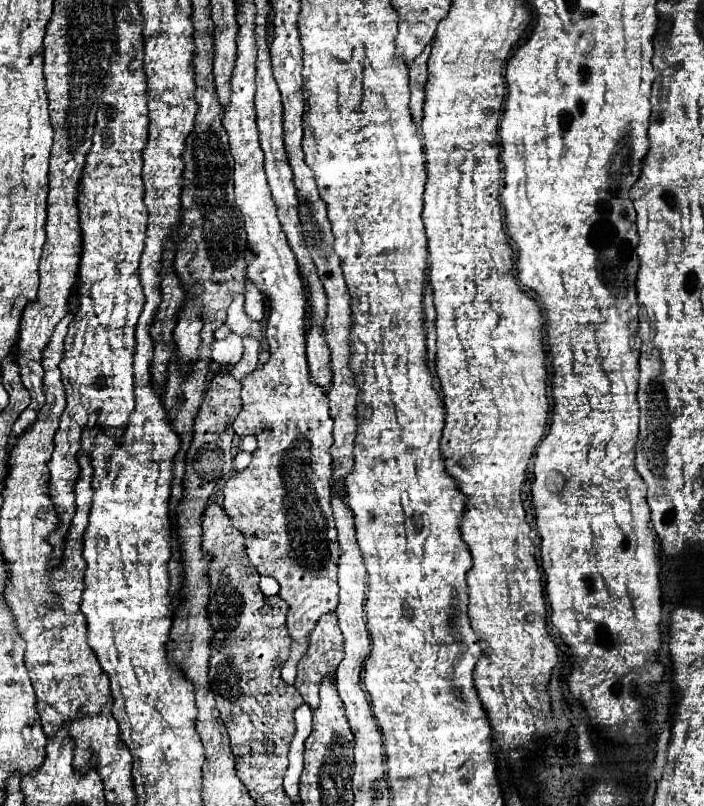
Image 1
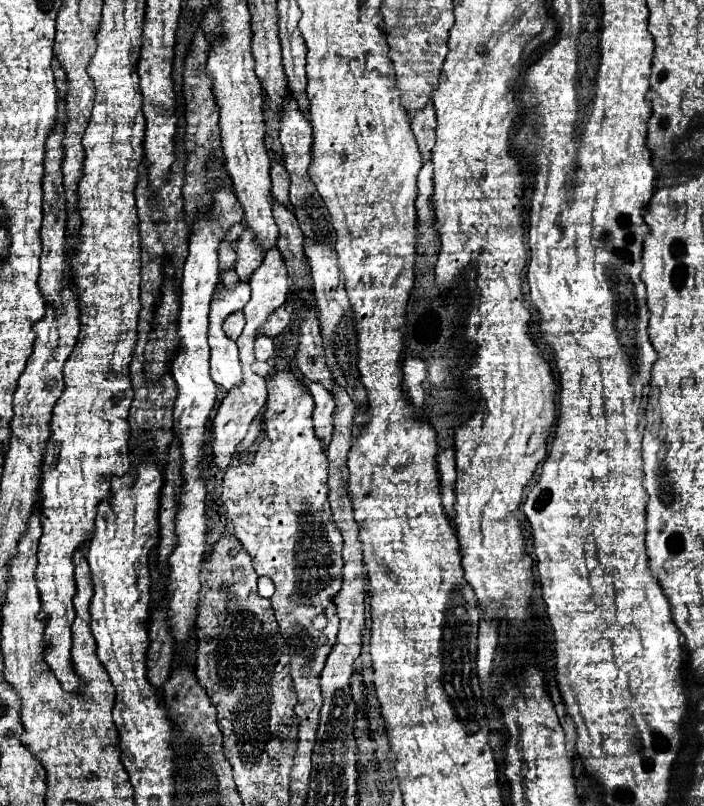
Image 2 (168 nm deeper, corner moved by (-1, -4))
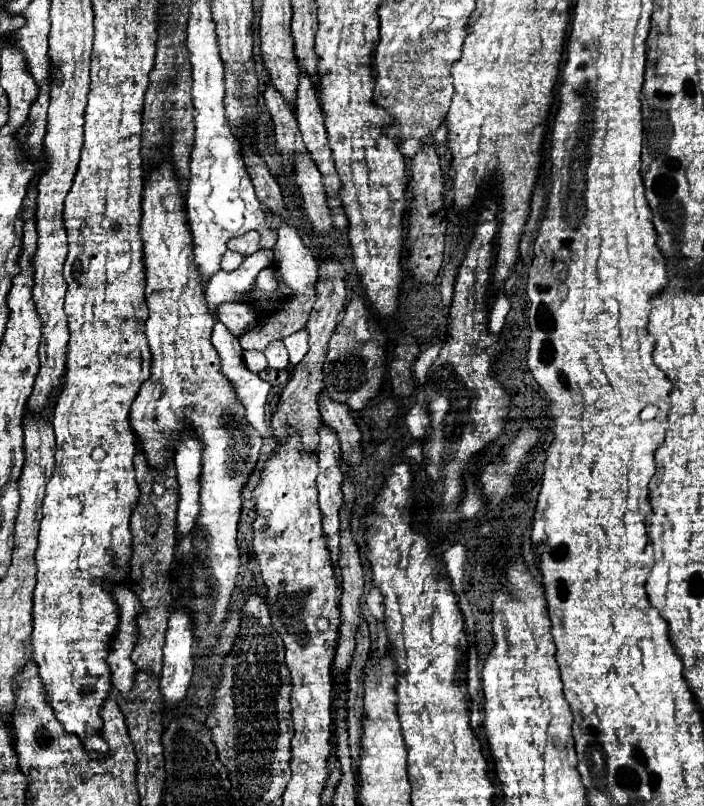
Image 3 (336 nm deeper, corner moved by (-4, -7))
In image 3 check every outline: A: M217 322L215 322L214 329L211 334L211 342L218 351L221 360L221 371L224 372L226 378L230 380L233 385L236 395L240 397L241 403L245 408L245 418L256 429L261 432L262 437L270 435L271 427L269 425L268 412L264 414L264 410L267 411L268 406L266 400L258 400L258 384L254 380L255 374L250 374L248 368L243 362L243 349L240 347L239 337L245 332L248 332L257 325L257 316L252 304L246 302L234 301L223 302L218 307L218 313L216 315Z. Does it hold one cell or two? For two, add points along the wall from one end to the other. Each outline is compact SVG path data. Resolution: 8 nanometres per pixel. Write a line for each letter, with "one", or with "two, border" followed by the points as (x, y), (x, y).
A: two, border (217, 321), (221, 321), (238, 337)

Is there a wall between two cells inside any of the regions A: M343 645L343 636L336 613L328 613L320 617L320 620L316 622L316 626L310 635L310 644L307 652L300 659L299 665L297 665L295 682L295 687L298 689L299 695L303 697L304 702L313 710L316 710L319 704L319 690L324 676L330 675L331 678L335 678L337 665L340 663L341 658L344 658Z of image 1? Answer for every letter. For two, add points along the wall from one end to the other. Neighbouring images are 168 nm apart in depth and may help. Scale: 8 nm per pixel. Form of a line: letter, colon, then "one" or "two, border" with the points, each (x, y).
A: one

